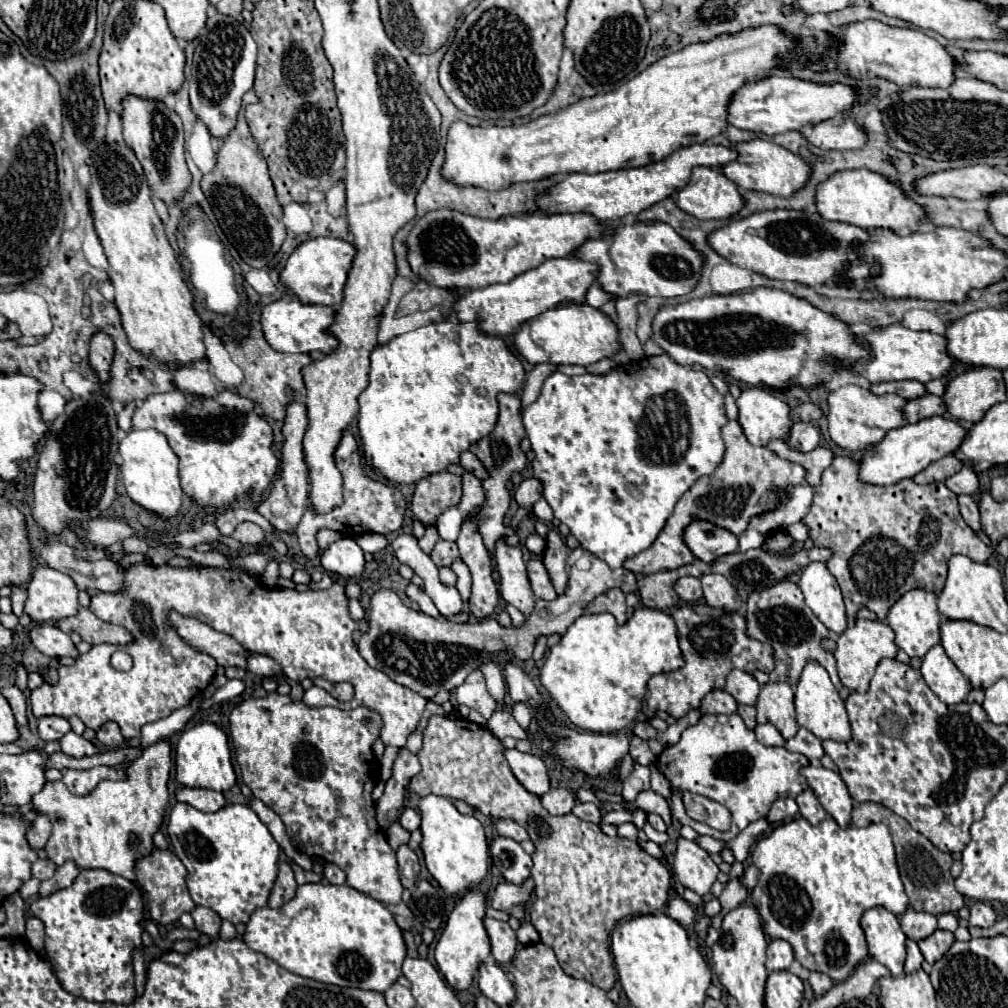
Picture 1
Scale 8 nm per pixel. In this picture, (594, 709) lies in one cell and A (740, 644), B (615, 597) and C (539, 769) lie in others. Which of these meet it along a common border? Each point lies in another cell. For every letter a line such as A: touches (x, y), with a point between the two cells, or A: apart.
A: touches (681, 656)
B: touches (611, 614)
C: apart

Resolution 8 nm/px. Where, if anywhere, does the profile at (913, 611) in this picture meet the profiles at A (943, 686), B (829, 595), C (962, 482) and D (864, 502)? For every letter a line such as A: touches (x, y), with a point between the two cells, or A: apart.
A: touches (929, 649)
B: apart
C: apart
D: touches (907, 592)

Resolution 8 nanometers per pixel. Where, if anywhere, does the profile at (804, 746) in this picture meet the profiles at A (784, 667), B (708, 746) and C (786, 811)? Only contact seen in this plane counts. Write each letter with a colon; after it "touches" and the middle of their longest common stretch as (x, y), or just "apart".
A: apart
B: touches (797, 752)
C: apart

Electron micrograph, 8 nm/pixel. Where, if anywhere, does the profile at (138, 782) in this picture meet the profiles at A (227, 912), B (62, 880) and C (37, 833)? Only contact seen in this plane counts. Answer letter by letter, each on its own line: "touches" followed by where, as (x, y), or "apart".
A: touches (166, 814)
B: touches (73, 862)
C: touches (51, 826)

